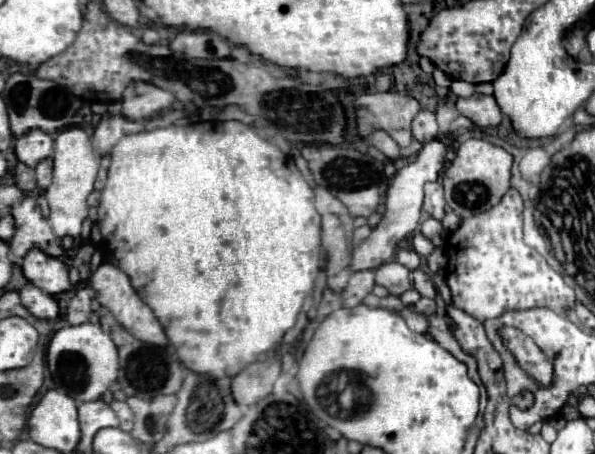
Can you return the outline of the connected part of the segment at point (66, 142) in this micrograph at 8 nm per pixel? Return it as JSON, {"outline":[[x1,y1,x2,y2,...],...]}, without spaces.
{"outline":[[69,127,57,135,55,153,53,153,53,183,45,191,51,209,49,221,57,237,65,237,65,235,79,237,81,223,87,217,87,197,93,191,99,163,101,157,93,149,91,137,81,127]]}

